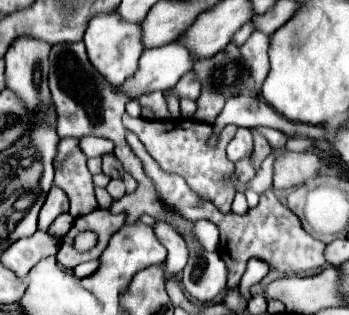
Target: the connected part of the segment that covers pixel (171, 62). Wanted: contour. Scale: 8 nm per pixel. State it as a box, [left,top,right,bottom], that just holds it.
[121,40,193,98]

